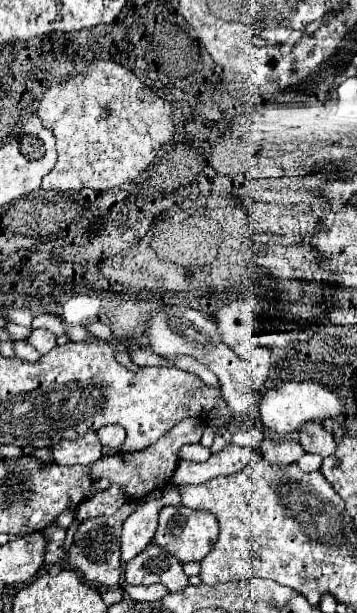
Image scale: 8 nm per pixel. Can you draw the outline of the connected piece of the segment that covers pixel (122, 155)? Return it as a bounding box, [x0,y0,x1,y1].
[38,60,174,190]

